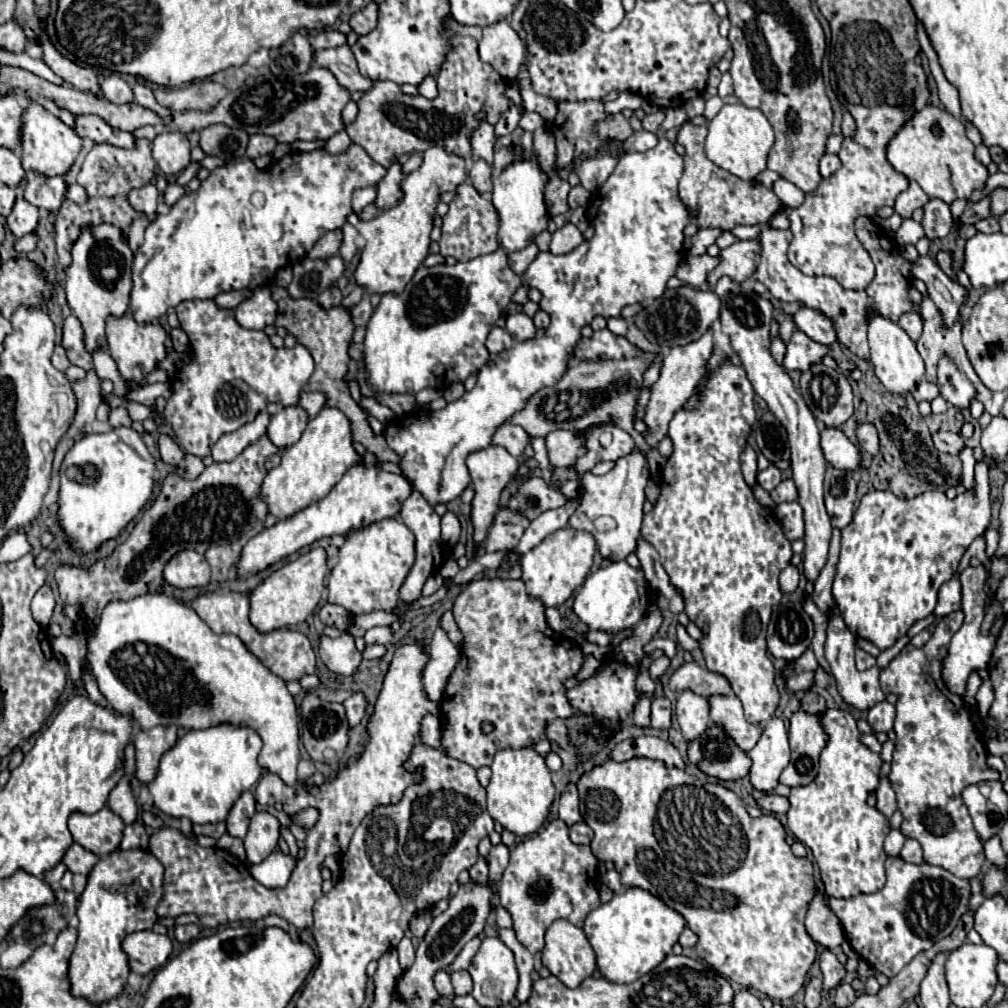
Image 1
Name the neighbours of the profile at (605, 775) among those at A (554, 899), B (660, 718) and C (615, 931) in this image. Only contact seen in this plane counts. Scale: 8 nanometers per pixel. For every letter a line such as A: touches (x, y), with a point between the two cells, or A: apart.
A: touches (593, 853)
B: apart
C: touches (661, 900)

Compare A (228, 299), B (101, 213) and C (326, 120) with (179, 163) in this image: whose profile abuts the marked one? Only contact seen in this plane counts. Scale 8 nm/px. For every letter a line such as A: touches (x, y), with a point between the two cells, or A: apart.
A: apart
B: touches (152, 155)
C: touches (173, 131)

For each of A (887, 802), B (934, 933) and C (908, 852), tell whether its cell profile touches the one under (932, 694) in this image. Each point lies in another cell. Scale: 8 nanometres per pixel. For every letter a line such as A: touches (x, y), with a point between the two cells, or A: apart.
A: touches (894, 791)
B: touches (946, 870)
C: touches (919, 844)

